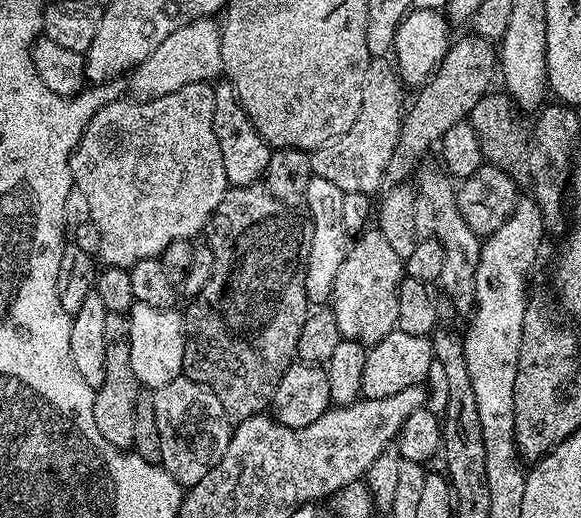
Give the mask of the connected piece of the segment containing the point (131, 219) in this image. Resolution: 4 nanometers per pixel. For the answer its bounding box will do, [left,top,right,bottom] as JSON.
[71,82,229,270]

